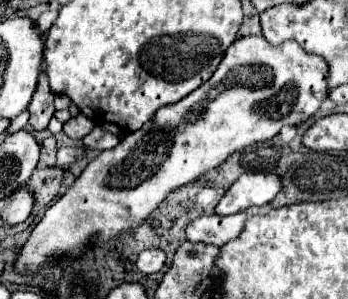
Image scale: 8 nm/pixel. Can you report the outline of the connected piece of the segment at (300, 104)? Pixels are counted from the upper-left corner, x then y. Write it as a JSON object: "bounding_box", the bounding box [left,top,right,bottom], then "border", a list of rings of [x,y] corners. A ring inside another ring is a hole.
{"bounding_box":[16,35,328,275],"border":[[[264,35],[238,37],[228,47],[218,69],[204,85],[186,95],[186,99],[160,107],[150,123],[134,133],[126,133],[114,149],[100,153],[94,161],[88,163],[72,187],[68,187],[68,191],[46,209],[46,215],[32,231],[16,261],[18,271],[36,275],[54,255],[74,259],[80,257],[88,247],[102,245],[118,237],[122,231],[136,229],[172,189],[182,187],[198,179],[198,175],[218,167],[234,151],[272,139],[284,125],[306,121],[318,111],[320,103],[328,97],[328,91],[328,63],[318,55],[306,53],[296,41],[290,39],[274,47],[264,39]]]}

